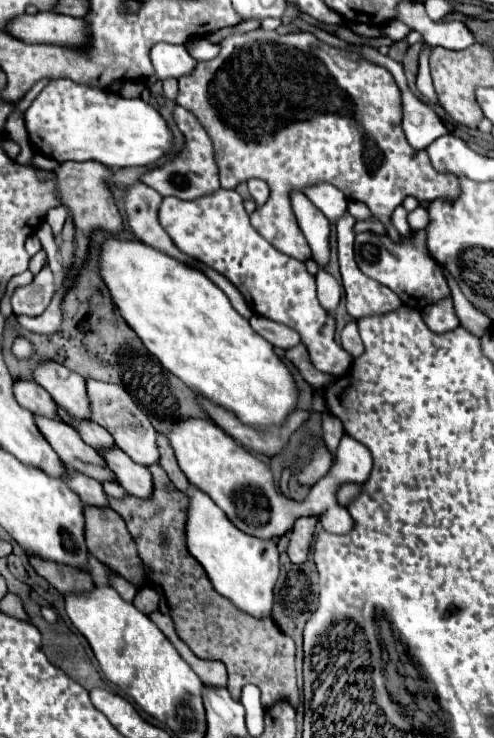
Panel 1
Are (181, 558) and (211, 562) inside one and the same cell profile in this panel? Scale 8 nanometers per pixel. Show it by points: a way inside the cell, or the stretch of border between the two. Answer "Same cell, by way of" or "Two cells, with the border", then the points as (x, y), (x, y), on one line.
Two cells, with the border (189, 505), (186, 522), (186, 544), (188, 550), (206, 571), (214, 590), (224, 598), (228, 598), (234, 606), (240, 609)

